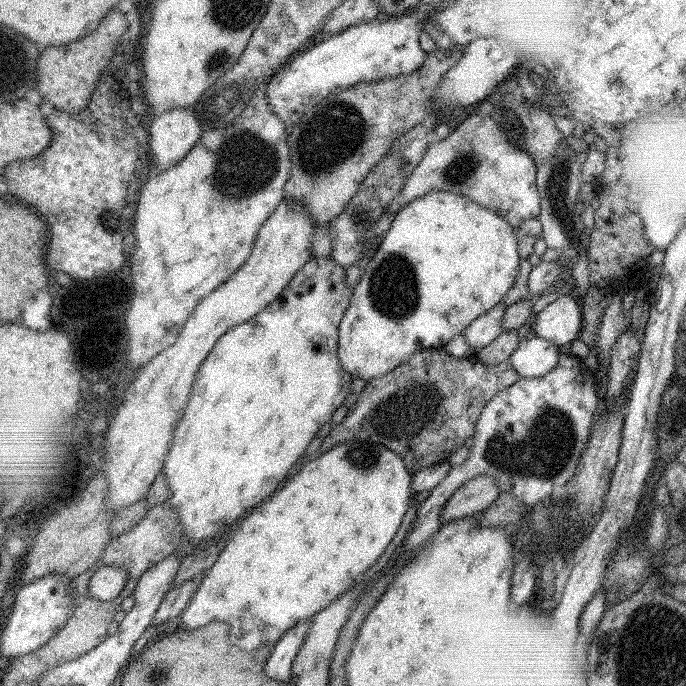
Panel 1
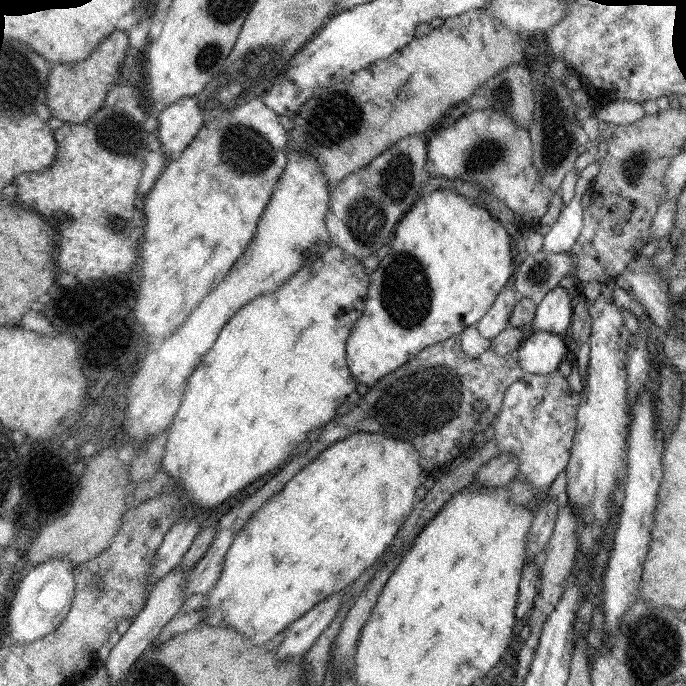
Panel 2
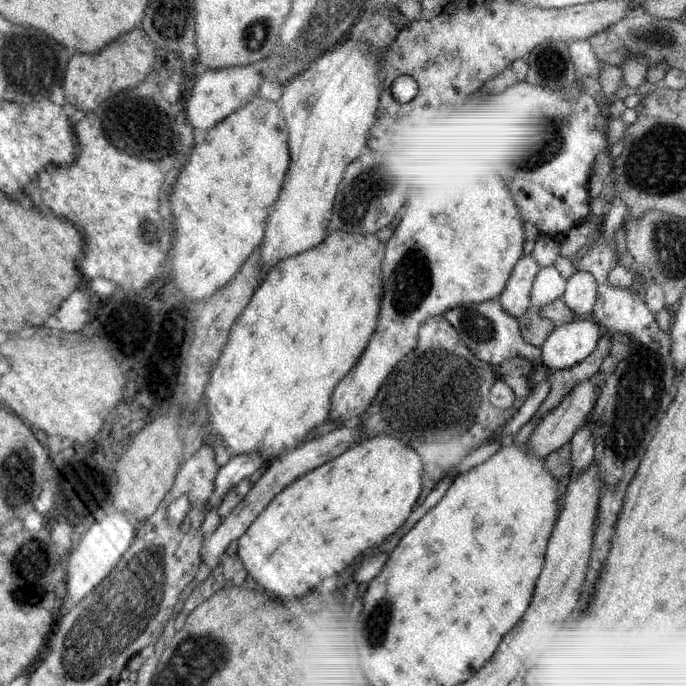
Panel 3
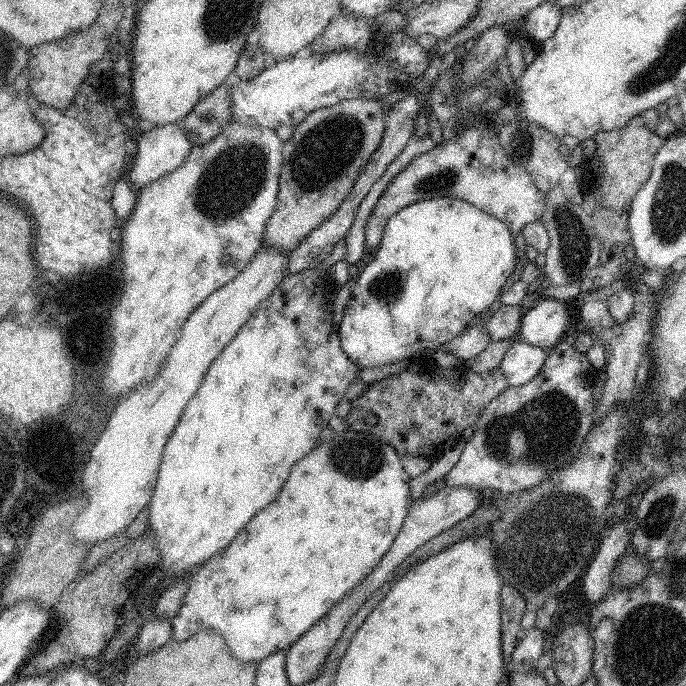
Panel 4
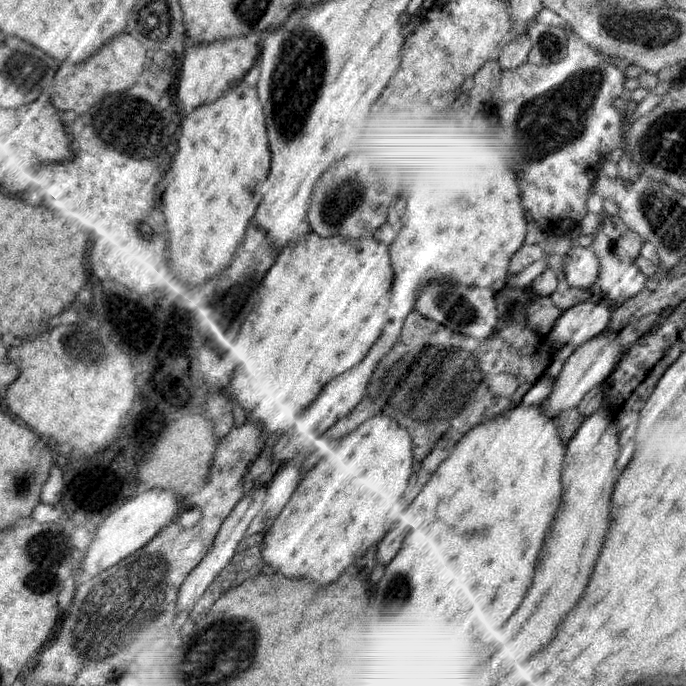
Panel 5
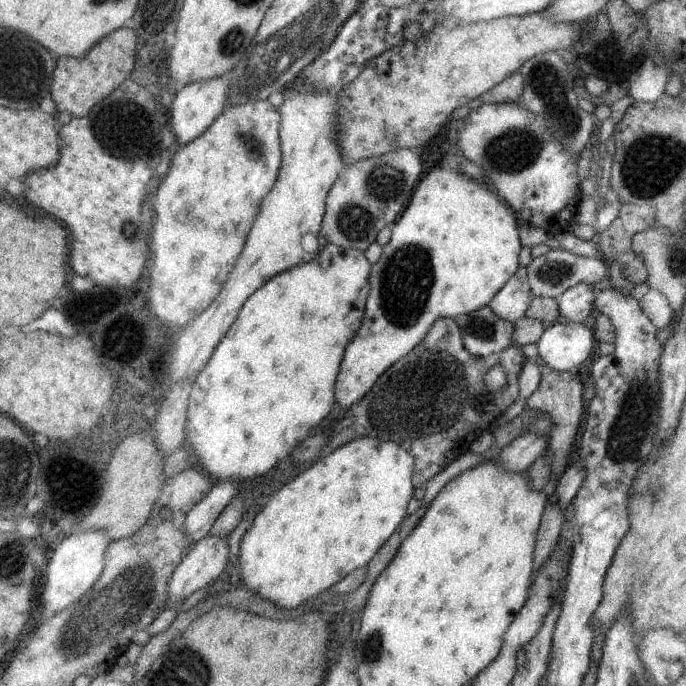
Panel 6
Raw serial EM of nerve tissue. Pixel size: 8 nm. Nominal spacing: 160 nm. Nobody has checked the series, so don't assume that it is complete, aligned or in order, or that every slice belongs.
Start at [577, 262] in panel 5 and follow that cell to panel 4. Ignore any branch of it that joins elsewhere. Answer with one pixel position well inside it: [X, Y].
[550, 320]

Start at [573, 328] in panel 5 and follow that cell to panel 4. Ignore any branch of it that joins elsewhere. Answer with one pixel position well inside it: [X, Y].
[524, 362]

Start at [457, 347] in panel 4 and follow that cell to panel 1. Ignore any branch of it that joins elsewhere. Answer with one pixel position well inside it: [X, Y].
[482, 333]

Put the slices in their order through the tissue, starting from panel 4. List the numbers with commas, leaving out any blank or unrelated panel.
4, 1, 2, 6, 3, 5

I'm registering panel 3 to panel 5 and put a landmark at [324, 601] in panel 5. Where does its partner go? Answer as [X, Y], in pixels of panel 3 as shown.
[310, 599]

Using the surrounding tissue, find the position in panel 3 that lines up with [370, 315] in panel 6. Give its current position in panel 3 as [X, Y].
[373, 313]

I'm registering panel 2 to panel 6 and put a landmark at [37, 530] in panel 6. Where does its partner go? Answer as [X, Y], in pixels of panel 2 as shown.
[23, 535]

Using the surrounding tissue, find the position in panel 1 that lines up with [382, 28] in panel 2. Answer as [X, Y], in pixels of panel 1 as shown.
[383, 39]

